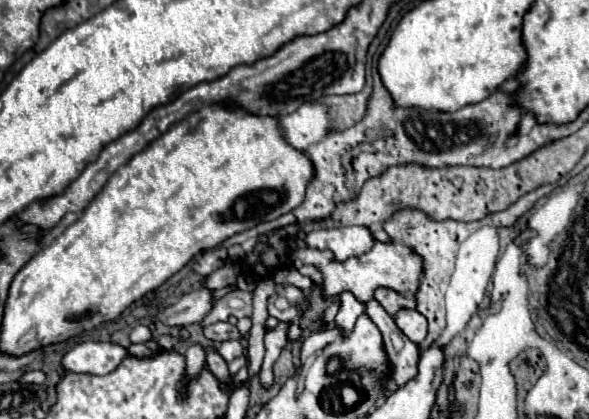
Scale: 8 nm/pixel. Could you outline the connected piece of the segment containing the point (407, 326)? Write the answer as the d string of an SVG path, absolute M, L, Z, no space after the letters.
M400 310L394 316L398 328L416 344L420 344L428 332L428 322L418 310Z

